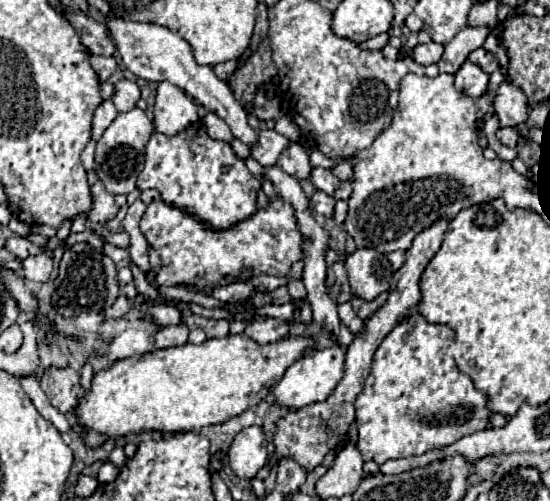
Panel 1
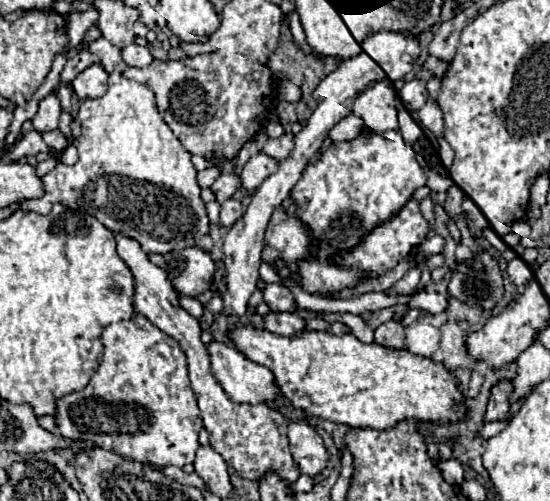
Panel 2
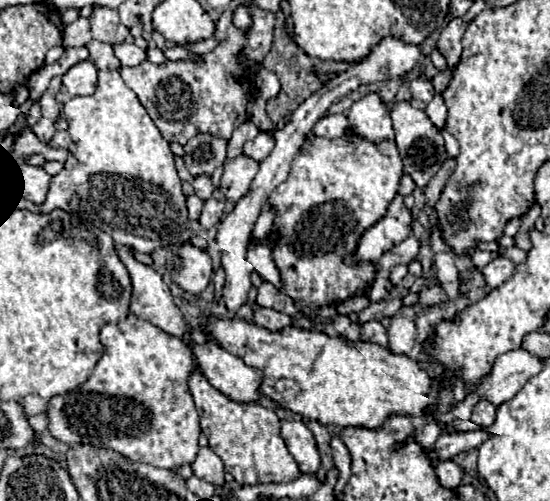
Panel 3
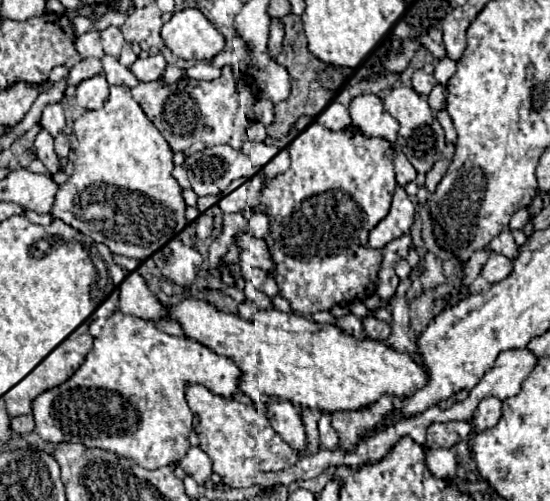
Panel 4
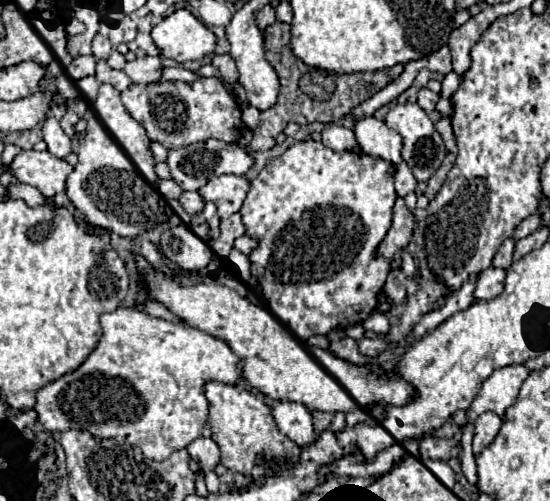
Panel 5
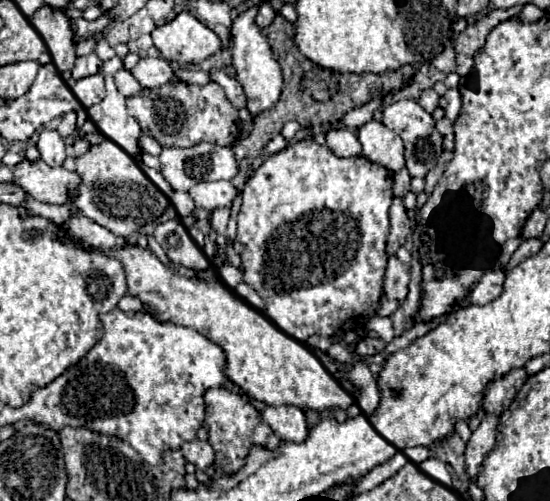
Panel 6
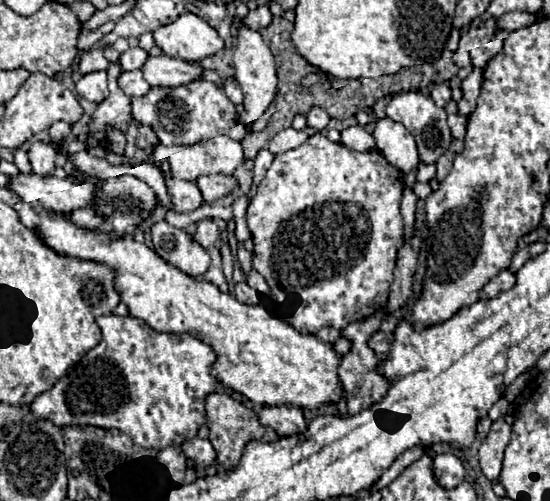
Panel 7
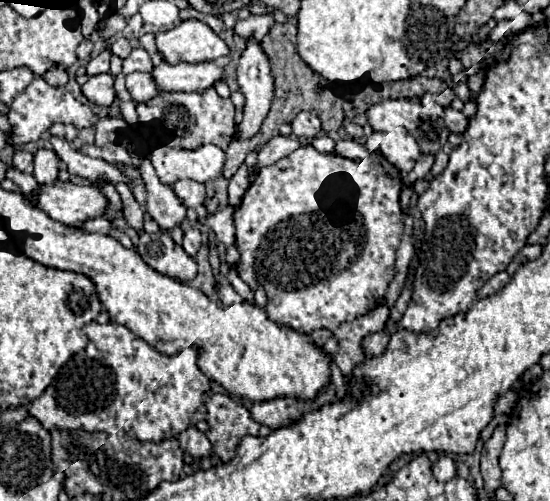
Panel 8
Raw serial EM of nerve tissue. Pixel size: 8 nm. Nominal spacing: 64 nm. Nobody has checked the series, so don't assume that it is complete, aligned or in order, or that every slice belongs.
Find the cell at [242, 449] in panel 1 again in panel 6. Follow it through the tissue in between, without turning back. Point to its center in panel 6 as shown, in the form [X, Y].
[289, 423]

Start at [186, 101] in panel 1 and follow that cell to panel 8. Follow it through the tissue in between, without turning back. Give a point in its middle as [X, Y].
[397, 146]

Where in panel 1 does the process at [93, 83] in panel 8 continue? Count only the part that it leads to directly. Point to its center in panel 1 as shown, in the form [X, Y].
[470, 79]

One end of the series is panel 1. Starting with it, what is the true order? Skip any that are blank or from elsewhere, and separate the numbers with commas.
1, 2, 3, 4, 5, 6, 7, 8

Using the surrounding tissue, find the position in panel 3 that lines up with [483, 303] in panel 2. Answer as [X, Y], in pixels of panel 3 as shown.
[464, 302]

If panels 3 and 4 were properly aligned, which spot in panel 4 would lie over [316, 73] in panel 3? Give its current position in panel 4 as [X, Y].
[330, 78]

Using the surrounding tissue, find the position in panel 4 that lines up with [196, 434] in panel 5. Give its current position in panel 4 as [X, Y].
[184, 444]

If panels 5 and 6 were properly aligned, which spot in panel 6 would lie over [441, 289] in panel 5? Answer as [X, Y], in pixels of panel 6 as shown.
[442, 289]

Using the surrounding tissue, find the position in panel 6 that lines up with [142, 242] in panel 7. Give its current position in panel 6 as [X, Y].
[143, 238]

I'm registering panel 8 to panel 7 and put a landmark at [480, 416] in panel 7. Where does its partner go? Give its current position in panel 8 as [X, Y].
[479, 413]

